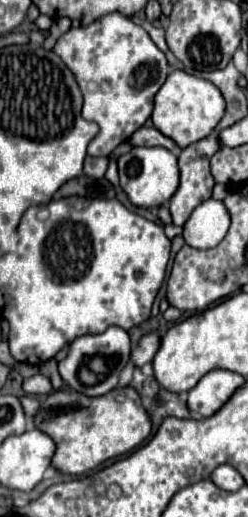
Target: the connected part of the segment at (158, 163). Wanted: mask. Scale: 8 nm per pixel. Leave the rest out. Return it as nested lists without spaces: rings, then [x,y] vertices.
[[[132,147],[130,153],[118,157],[120,187],[126,191],[130,201],[138,207],[160,207],[166,203],[180,185],[180,171],[176,155],[164,147]]]

